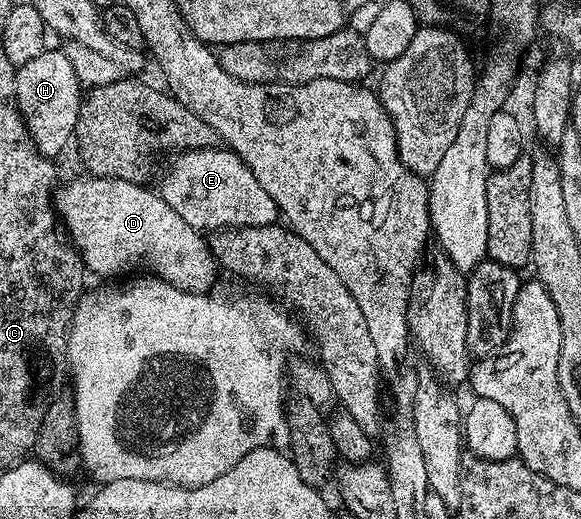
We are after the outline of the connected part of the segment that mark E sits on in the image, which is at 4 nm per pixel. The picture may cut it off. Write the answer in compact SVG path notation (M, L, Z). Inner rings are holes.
M229 148L185 150L174 155L175 163L157 186L165 204L173 208L186 224L200 232L220 228L270 226L280 217L273 196L261 188L257 176Z

